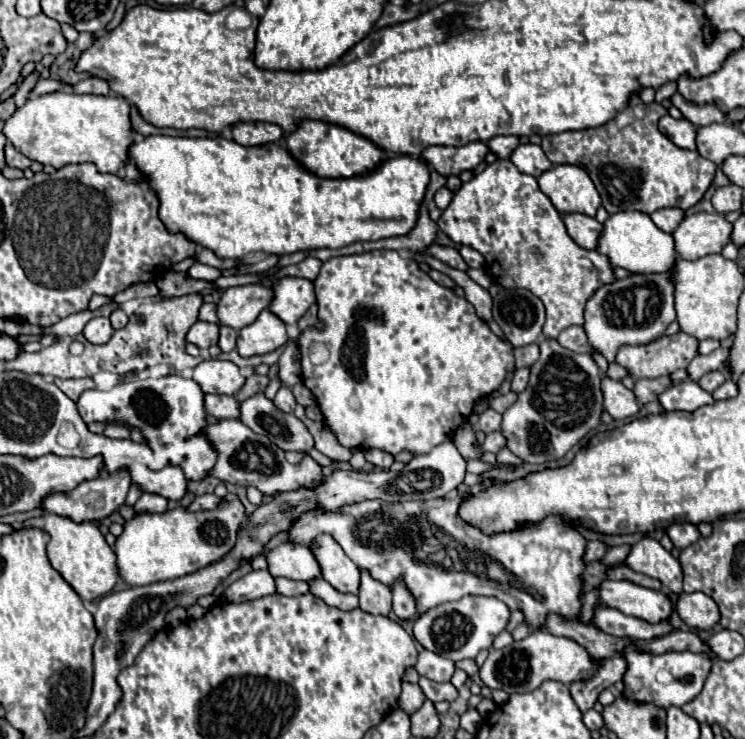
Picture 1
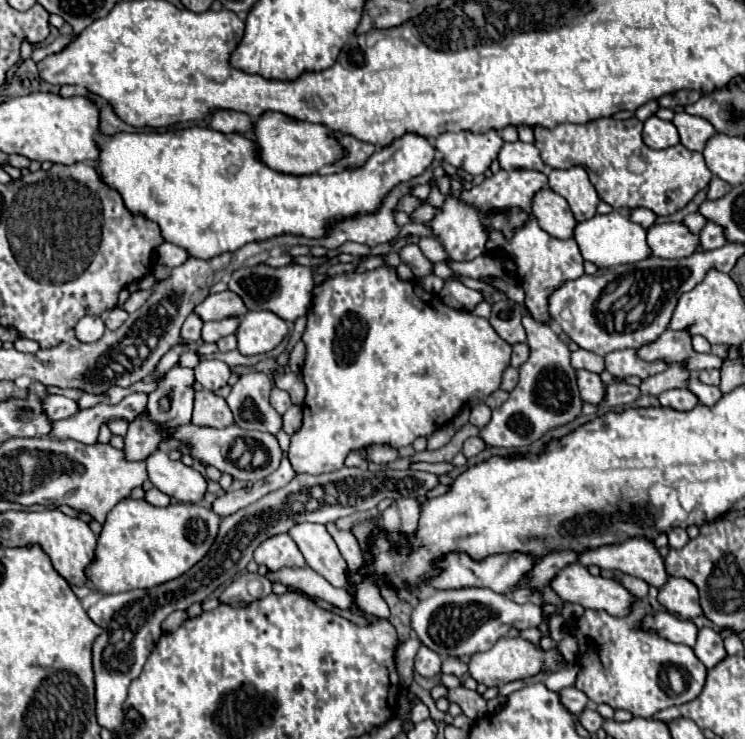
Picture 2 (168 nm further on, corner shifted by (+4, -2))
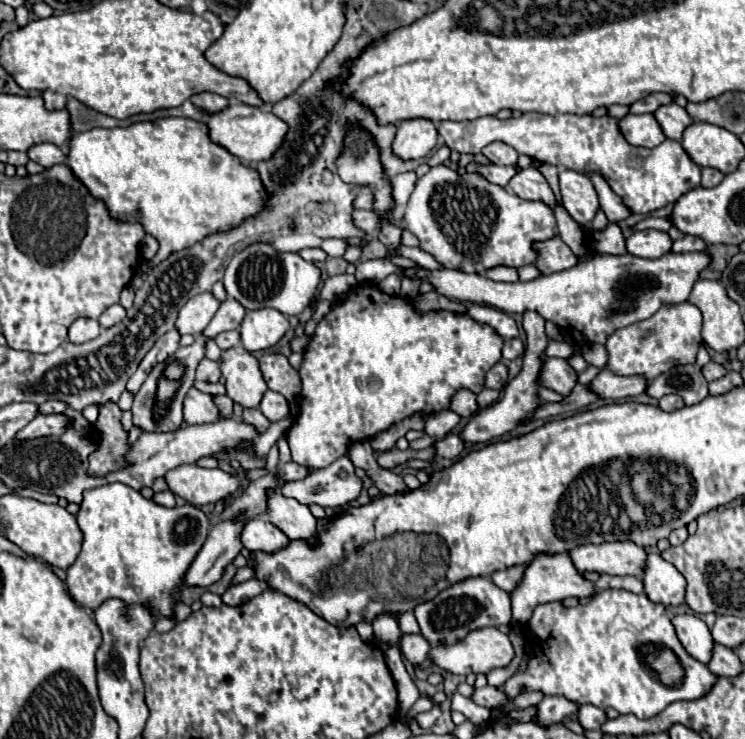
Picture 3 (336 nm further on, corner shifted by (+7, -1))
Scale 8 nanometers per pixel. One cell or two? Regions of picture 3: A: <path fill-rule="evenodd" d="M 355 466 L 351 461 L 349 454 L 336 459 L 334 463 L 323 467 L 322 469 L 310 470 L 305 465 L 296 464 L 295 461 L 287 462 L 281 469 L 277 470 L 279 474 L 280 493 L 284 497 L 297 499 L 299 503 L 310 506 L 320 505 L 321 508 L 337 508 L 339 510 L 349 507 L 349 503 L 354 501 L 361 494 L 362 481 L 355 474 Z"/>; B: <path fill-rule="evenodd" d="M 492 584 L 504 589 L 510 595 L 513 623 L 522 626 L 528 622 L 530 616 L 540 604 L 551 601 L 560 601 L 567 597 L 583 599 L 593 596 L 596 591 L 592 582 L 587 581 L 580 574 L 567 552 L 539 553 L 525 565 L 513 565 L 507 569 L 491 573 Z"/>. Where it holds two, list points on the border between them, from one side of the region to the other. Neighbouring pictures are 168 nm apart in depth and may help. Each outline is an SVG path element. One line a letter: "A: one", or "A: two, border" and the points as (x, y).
A: two, border (311, 470), (303, 478), (285, 481), (281, 484)
B: two, border (525, 565), (519, 583), (510, 593)

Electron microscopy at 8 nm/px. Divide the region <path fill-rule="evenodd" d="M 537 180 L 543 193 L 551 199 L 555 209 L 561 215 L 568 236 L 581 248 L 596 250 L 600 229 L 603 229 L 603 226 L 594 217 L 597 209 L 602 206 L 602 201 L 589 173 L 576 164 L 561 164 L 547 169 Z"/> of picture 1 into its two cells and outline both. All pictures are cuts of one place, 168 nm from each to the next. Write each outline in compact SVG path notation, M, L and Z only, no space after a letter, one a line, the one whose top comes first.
M554 165L537 180L559 214L580 212L595 217L597 209L602 206L600 194L593 180L581 166Z
M560 213L563 219L564 228L567 229L567 234L575 241L578 246L586 250L596 250L596 243L599 240L600 229L603 229L602 224L592 216L586 216L575 213Z

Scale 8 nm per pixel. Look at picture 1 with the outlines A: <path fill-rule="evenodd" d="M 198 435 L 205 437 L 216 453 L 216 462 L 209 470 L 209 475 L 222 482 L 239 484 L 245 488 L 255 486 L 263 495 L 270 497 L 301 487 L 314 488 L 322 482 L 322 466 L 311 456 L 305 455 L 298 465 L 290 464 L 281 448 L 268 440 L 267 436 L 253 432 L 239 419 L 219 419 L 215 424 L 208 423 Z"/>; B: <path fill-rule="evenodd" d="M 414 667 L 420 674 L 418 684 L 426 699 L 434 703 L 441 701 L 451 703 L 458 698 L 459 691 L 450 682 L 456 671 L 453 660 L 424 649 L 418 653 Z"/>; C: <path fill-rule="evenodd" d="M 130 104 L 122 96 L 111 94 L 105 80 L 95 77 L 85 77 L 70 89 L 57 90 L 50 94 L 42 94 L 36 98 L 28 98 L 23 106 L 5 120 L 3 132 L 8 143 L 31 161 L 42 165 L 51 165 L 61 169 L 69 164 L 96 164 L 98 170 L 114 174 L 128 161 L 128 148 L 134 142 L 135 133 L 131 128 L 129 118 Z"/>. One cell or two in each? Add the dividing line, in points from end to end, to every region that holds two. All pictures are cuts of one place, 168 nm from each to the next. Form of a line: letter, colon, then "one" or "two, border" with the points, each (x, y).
A: one
B: two, border (420, 677), (424, 676), (434, 681), (449, 682)
C: two, border (70, 88), (79, 94), (110, 94)

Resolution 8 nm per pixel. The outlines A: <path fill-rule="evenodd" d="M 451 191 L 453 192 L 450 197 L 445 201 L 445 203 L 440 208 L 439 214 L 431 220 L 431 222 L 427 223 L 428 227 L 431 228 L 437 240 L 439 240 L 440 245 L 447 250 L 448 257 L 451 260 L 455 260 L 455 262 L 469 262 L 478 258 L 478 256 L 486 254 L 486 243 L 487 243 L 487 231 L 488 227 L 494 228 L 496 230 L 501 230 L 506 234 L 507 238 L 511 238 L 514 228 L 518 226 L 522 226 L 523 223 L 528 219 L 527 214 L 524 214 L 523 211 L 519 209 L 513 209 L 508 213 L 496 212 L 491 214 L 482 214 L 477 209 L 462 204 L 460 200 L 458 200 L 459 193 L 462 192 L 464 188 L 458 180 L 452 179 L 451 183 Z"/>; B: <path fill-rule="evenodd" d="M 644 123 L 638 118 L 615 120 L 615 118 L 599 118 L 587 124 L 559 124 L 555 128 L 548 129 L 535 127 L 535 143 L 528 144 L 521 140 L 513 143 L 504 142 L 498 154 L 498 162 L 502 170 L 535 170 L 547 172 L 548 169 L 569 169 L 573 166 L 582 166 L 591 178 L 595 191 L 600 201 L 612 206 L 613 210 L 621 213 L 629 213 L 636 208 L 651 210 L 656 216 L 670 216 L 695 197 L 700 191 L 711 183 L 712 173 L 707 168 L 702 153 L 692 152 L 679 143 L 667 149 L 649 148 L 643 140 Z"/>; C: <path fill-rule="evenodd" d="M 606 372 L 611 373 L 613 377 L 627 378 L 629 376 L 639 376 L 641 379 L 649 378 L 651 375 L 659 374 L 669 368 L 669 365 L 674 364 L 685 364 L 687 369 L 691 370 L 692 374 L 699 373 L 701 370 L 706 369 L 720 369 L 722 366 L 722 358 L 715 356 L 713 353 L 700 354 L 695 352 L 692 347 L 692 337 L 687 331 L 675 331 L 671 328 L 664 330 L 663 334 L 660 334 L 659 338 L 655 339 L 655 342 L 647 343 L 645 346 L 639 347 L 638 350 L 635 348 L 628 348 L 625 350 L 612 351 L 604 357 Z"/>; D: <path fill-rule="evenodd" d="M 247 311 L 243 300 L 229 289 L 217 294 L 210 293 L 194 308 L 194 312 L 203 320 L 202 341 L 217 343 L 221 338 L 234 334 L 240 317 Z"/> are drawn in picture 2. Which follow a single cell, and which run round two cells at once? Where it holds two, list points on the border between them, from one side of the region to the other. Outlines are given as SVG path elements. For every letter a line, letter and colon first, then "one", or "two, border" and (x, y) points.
A: one
B: two, border (535, 143), (534, 146), (538, 150), (539, 157), (547, 169)
C: two, border (637, 350), (637, 354), (643, 360), (662, 360), (668, 365)
D: two, border (239, 318), (225, 317), (203, 323)

